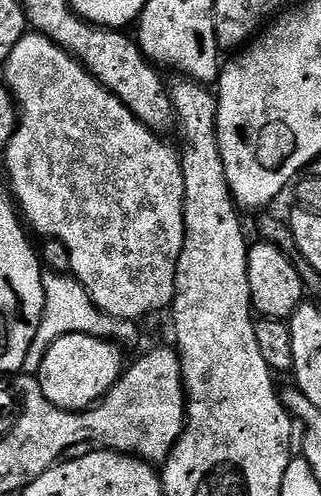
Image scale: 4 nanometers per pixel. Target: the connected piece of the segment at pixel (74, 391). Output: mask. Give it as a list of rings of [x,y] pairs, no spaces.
[[[66,334],[47,347],[37,375],[47,399],[62,410],[88,410],[105,397],[123,375],[125,361],[120,347],[106,338]]]

